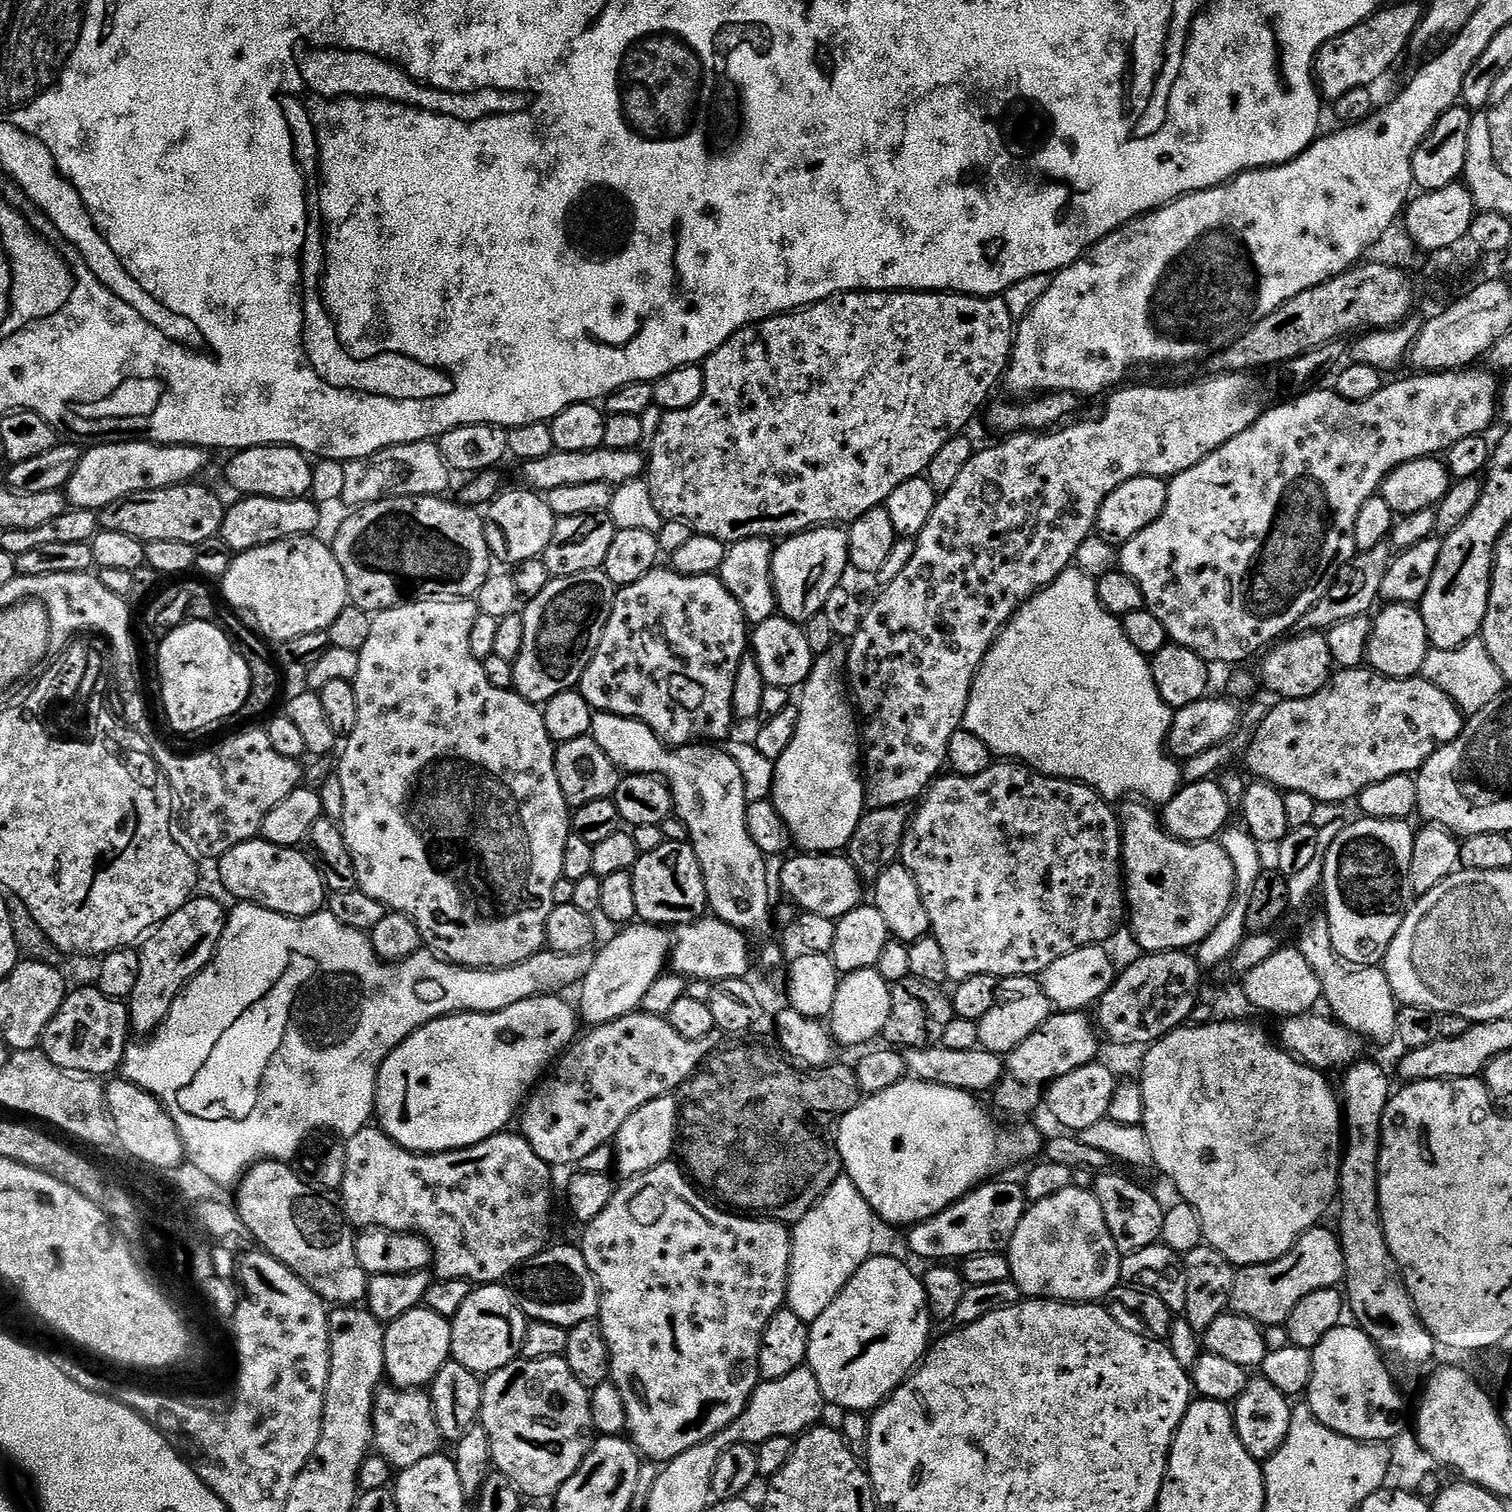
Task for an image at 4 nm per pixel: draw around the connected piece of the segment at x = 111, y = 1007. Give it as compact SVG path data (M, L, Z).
M80 986L75 990L69 991L64 997L62 1006L58 1014L46 1026L44 1039L42 1041L42 1051L62 1070L78 1070L91 1076L108 1078L113 1075L112 1071L119 1069L124 1062L124 1051L128 1049L130 1043L130 1017L128 1014L127 1003L123 1000L115 1000L106 994L102 994L95 986Z

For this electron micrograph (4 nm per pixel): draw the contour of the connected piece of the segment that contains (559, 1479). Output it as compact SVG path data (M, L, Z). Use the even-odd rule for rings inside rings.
M563 1356L542 1358L541 1360L514 1359L506 1366L499 1368L497 1372L491 1373L491 1375L483 1381L483 1386L484 1393L482 1394L482 1406L480 1407L480 1420L486 1430L486 1434L490 1438L492 1464L494 1465L495 1471L510 1480L525 1497L533 1496L536 1500L544 1500L547 1496L548 1499L555 1497L560 1487L572 1477L574 1470L578 1470L578 1466L586 1458L589 1448L591 1448L594 1443L594 1429L592 1427L592 1419L590 1418L589 1389L584 1388L582 1382L578 1382L578 1378L574 1378L574 1374L570 1374L570 1366L564 1361Z

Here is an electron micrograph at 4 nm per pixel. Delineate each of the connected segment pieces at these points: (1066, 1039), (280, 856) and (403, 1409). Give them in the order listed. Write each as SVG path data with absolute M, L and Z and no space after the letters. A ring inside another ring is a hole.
M1056 1012L1049 1015L1047 1020L1006 1057L1006 1076L1016 1084L1005 1083L999 1089L1004 1101L1000 1108L1008 1116L1028 1116L1036 1108L1036 1103L1041 1103L1042 1096L1031 1092L1028 1088L1040 1088L1052 1083L1053 1080L1070 1074L1070 1070L1078 1070L1082 1066L1093 1063L1097 1059L1096 1051L1099 1050L1101 1041L1098 1039L1097 1029L1091 1019L1087 1020L1084 1012Z
M263 838L247 840L220 857L222 882L237 901L257 904L283 916L312 916L325 907L330 893L317 861L300 851L299 847L283 848Z
M381 1387L372 1404L372 1443L378 1456L396 1470L409 1468L414 1462L422 1462L422 1458L437 1455L441 1451L442 1437L436 1425L431 1395L414 1388Z

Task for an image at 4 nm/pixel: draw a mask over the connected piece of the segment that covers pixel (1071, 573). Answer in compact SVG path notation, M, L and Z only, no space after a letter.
M1073 566L1066 569L1053 584L1040 589L1031 600L1027 600L992 643L992 649L984 655L984 661L976 671L976 681L972 683L972 693L968 699L962 728L963 731L982 738L982 742L986 742L988 749L997 757L1019 762L1044 776L1057 776L1059 780L1076 780L1087 788L1095 788L1098 795L1109 802L1120 802L1125 798L1136 797L1152 806L1157 806L1156 804L1165 806L1175 798L1182 787L1181 765L1166 751L1172 713L1173 709L1168 707L1162 694L1158 694L1149 657L1143 656L1136 649L1134 642L1126 638L1123 623L1102 606L1098 598L1096 580Z

